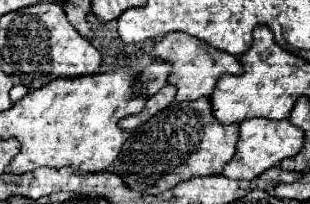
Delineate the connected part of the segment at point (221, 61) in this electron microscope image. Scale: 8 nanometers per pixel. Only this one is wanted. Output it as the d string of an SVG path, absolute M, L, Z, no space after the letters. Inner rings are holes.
M171 32L163 40L159 40L153 48L153 56L173 64L173 70L169 74L169 84L177 86L177 102L209 96L215 90L217 80L223 74L241 74L243 72L243 64L239 62L237 56L217 50L211 44L197 40L195 36L183 34L183 32Z

